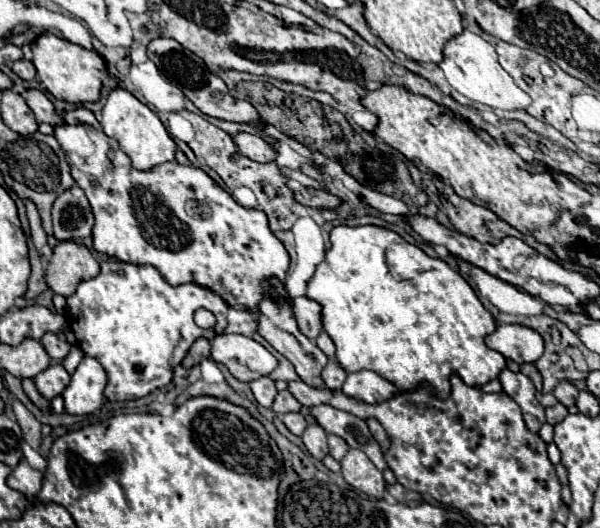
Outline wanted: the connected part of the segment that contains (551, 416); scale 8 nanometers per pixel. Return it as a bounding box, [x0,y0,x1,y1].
[546,403,568,425]

